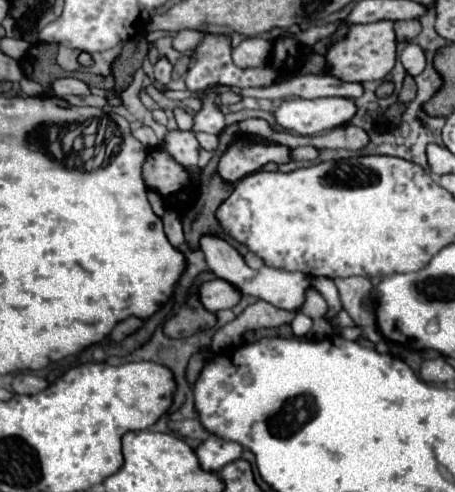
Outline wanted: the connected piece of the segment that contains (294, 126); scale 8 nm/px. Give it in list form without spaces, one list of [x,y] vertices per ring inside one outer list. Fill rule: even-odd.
[[[347,97],[287,99],[275,111],[277,123],[297,135],[319,135],[333,127],[347,125],[357,113],[357,105]]]

